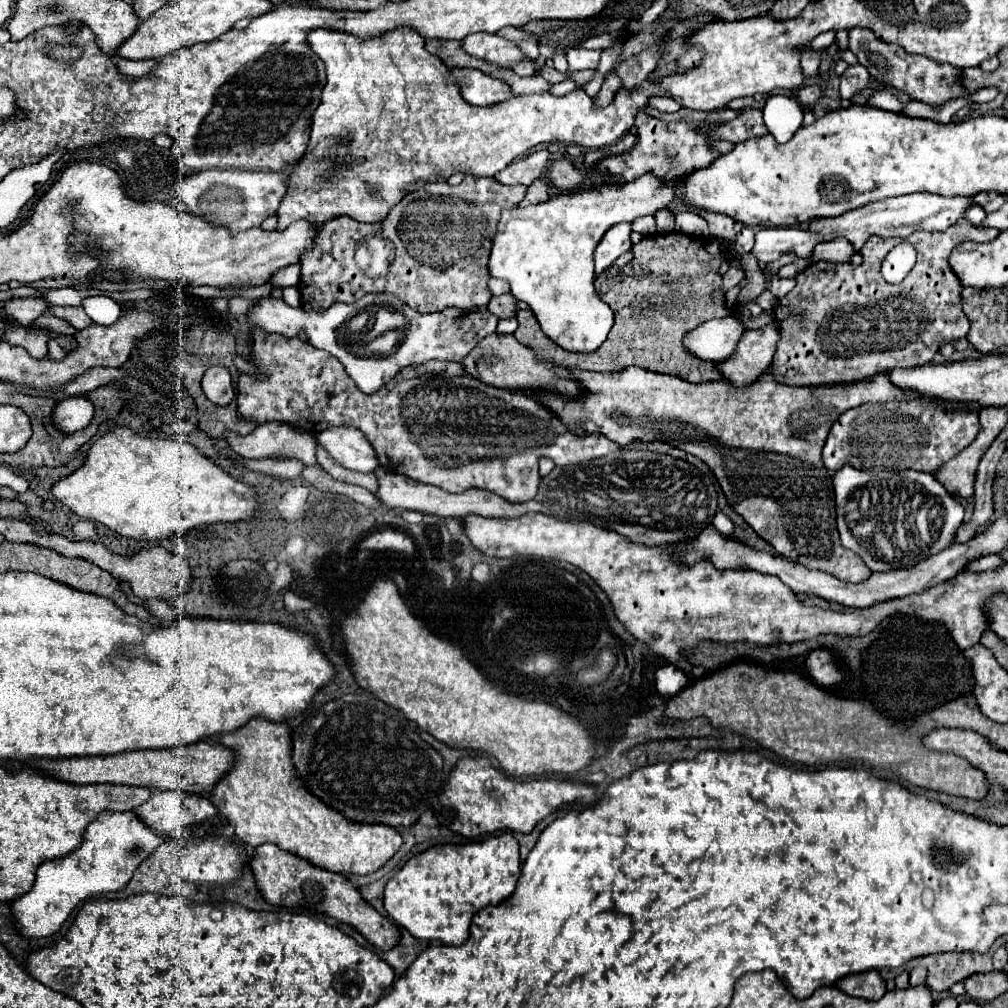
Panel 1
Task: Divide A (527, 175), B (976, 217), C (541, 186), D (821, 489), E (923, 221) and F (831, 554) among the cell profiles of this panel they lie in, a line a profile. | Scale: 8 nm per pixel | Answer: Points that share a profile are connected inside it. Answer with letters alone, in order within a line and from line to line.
A
B
C
D F
E

